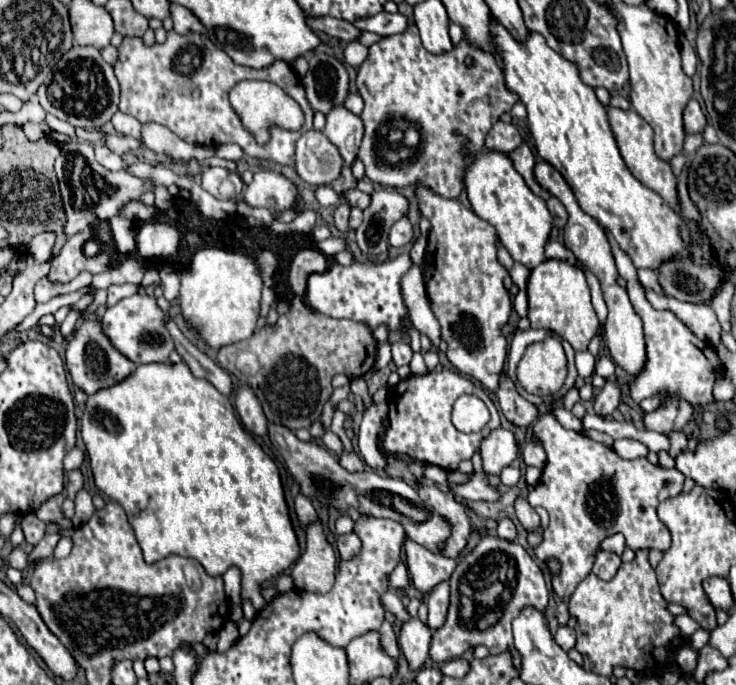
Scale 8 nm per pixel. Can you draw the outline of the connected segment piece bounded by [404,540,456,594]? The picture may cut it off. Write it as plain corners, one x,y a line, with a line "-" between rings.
412,540
404,542
404,554
412,584
424,594
432,592
432,588
440,584
440,580
448,580
456,568
456,560
434,554

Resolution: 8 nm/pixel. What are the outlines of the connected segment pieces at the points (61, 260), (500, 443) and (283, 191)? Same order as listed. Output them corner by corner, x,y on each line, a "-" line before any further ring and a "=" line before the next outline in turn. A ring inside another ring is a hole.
86,228
86,230
74,234
72,238
66,240
66,244
60,250
60,254
54,256
52,268
48,272
48,280
52,284
68,284
70,280
74,280
84,270
88,270
92,274
108,270
110,262
108,262
108,254
106,252
100,252
94,258
84,256
82,246
90,238
92,238
92,228
=
504,428
492,430
482,440
482,446
480,446
484,470
488,474
494,474
494,476
500,476
502,468
510,466
518,458
518,452
520,450
518,450
518,444
514,440
514,434
510,430
504,430
=
260,170
254,174
252,184
246,188
244,200
250,206
262,206
262,208
268,208
272,214
276,214
278,210
292,208
296,202
296,196
298,196
298,188
290,178
286,178
280,172

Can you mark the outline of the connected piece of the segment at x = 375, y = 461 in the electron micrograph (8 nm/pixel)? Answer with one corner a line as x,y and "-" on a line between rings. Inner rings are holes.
372,402
372,406
364,412
358,432
358,448
364,462
372,468
384,468
386,454
380,448
380,428
388,414
386,402

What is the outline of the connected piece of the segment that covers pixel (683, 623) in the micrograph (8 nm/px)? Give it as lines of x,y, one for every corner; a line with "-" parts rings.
678,616
676,618
676,624
678,624
678,628
680,628
680,632
682,632
682,636
692,636
698,628
700,628
700,624
696,624
696,620
692,620
690,616

